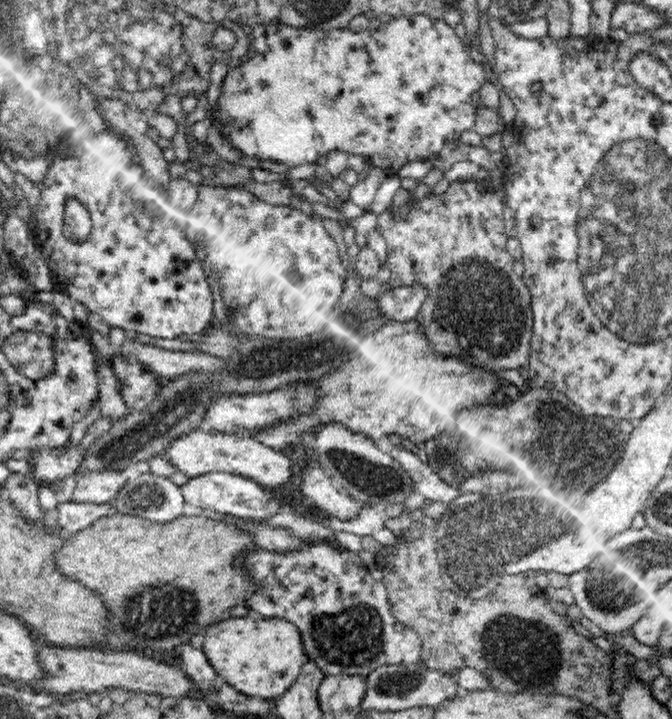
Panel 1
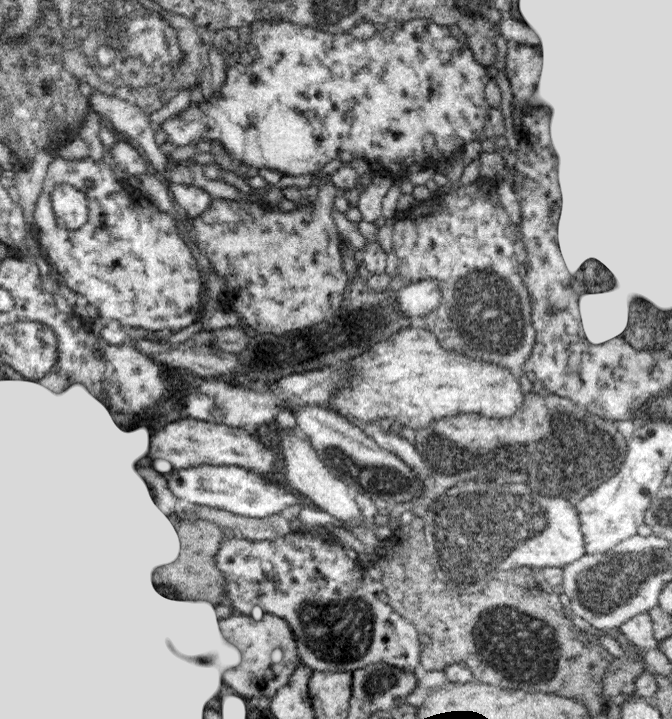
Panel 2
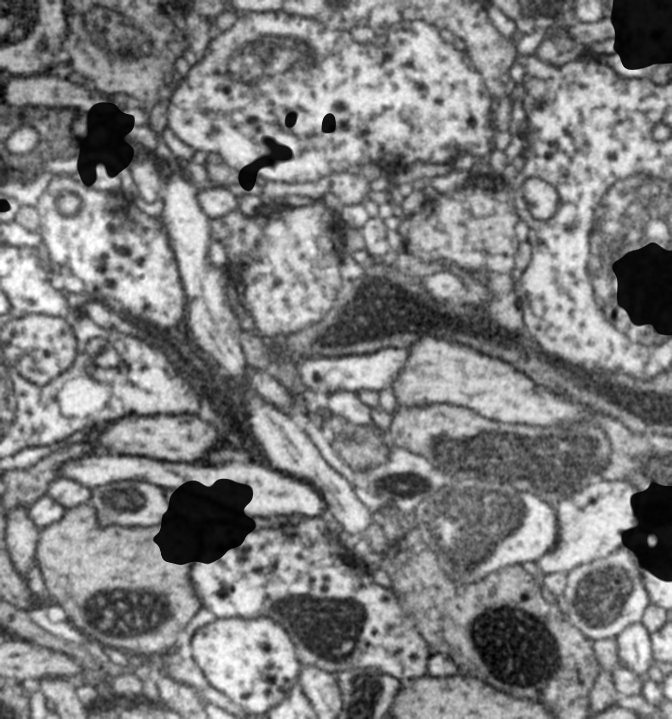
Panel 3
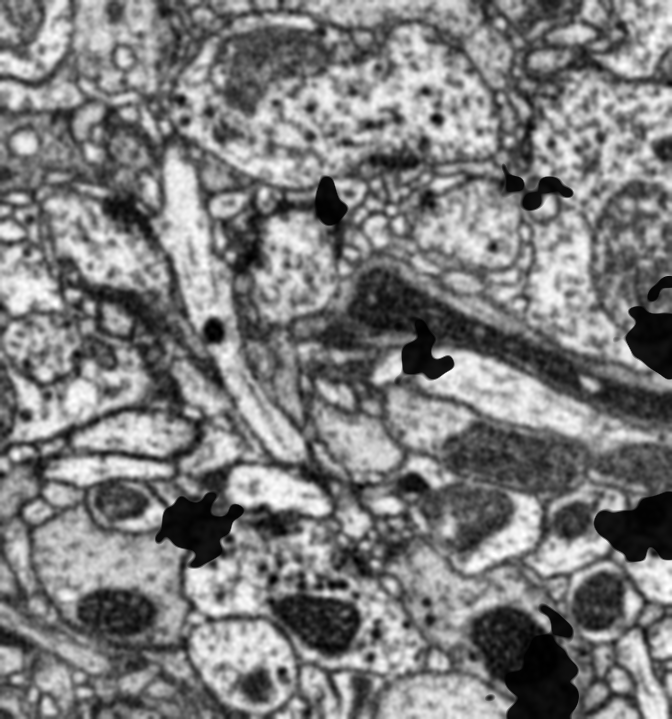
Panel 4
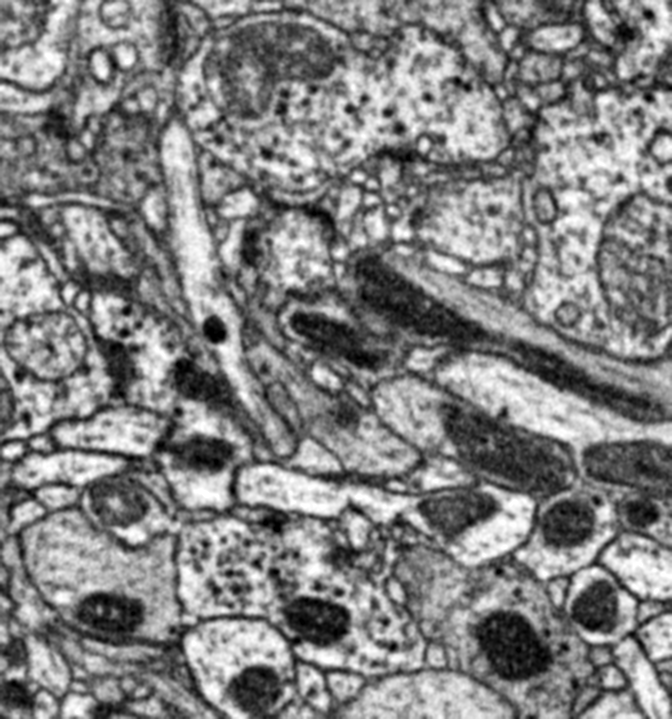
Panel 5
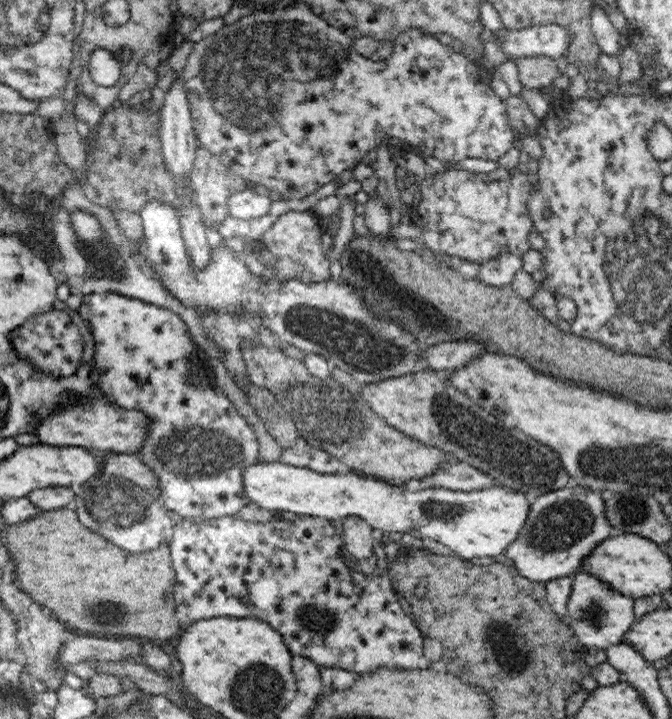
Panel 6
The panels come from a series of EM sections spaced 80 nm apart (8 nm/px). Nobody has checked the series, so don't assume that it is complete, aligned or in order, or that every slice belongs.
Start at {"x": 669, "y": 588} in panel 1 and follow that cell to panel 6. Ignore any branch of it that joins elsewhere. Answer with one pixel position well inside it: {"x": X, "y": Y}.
{"x": 634, "y": 566}

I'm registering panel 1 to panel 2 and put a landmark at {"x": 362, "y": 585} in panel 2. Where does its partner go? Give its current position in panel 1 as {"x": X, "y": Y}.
{"x": 368, "y": 590}

